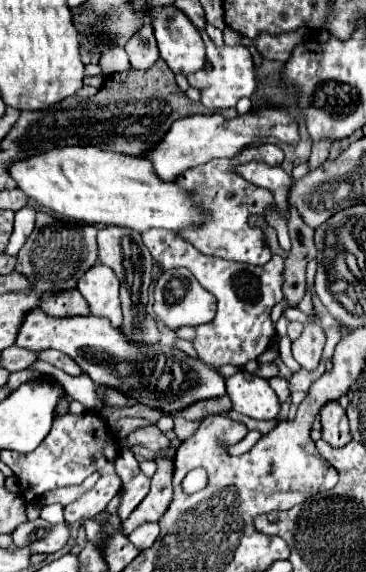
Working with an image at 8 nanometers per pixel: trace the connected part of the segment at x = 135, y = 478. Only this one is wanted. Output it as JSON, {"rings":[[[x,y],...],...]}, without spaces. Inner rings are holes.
{"rings":[[[130,451],[118,455],[118,459],[114,461],[114,471],[122,481],[118,517],[124,521],[132,513],[132,509],[136,509],[136,505],[148,495],[150,479],[140,471],[138,461]]]}

